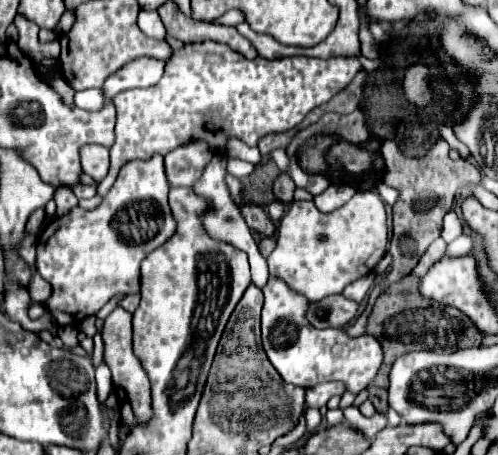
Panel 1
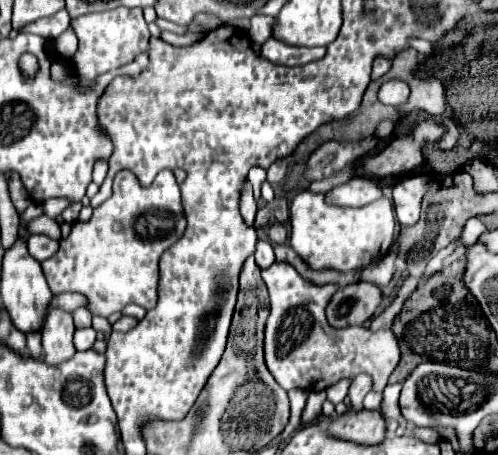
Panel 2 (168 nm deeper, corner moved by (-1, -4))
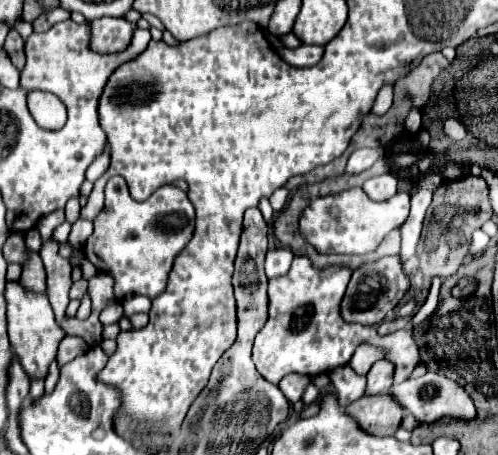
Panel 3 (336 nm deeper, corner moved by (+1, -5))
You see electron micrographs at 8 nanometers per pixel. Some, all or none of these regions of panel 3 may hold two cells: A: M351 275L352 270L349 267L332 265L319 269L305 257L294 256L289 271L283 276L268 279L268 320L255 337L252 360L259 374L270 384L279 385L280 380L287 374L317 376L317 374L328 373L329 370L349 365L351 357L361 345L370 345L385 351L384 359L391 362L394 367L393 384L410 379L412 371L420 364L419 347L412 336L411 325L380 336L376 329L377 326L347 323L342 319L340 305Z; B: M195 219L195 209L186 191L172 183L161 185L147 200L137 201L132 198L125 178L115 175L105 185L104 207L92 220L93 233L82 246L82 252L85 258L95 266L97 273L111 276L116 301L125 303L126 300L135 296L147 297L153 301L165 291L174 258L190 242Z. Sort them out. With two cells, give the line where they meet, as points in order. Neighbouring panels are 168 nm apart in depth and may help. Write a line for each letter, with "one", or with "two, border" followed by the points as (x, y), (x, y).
A: one
B: one

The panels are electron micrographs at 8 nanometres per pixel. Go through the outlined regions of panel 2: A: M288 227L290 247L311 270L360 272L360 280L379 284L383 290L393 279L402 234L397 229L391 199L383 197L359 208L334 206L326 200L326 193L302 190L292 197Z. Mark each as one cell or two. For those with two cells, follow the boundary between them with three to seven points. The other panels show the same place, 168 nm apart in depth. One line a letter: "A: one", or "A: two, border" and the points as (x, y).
A: two, border (397, 231), (390, 249), (381, 258), (365, 266), (360, 272)

